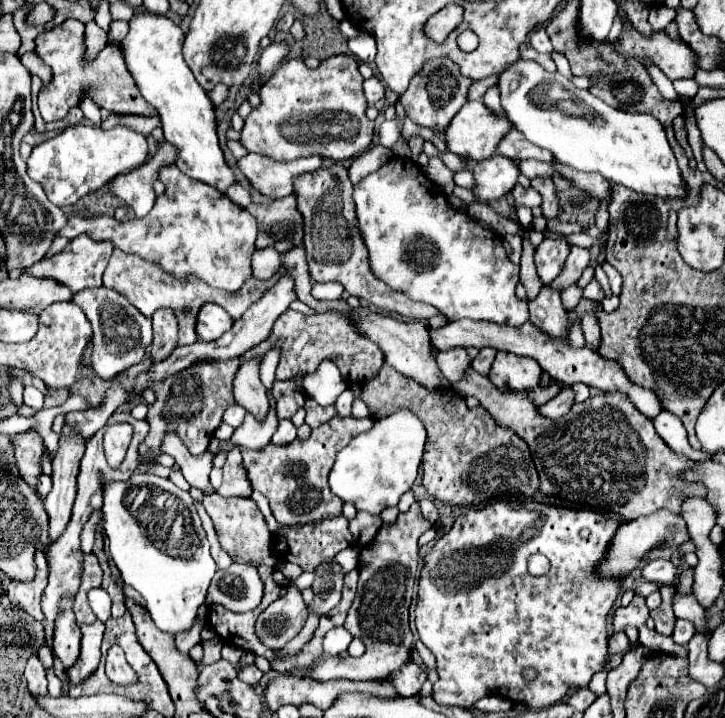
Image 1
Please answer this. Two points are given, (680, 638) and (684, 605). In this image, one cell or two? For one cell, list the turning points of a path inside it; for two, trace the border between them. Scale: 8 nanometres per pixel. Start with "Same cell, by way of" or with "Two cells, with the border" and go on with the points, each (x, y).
Two cells, with the border (675, 618), (687, 619), (689, 622), (692, 622), (693, 626), (695, 626), (696, 634)

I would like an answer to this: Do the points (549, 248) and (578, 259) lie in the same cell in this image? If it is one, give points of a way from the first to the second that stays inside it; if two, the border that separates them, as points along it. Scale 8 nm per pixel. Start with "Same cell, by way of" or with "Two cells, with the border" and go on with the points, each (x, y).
Two cells, with the border (549, 285), (560, 274), (560, 271), (563, 271), (564, 263), (568, 258), (571, 246)

